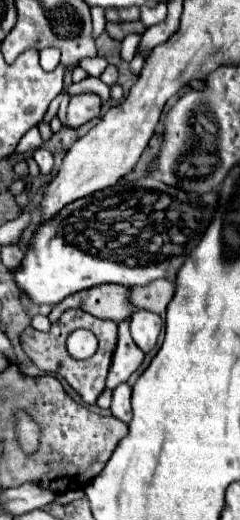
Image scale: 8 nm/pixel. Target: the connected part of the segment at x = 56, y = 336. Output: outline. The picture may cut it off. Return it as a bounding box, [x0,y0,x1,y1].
[20,310,118,404]

